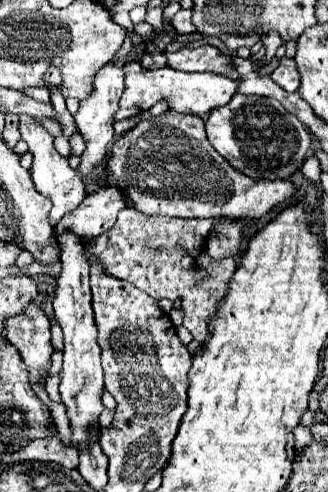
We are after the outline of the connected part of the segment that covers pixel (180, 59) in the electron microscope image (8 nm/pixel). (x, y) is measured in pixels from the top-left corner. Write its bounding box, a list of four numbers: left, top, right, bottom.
[167,45,237,79]

